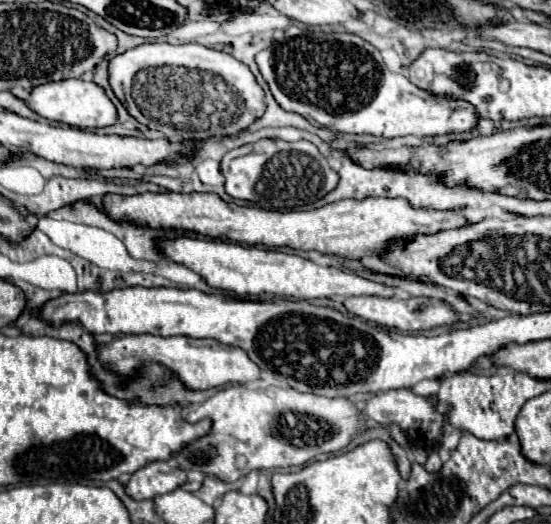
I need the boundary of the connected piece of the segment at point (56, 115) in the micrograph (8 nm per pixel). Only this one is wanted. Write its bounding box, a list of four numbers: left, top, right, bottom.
[27,78,117,130]

